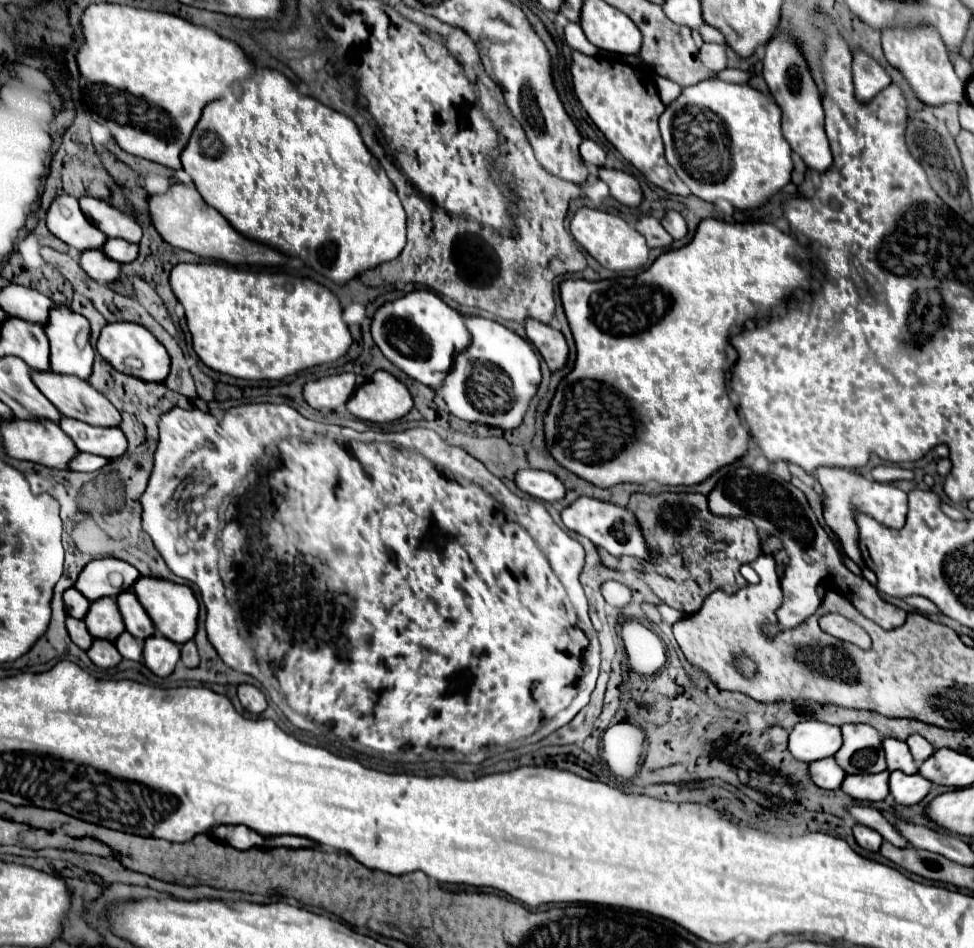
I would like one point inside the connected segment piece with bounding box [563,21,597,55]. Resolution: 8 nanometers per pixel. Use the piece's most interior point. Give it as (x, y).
(574, 34)

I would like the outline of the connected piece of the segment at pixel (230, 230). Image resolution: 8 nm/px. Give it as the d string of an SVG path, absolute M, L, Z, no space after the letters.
M181 183L171 185L165 193L161 195L151 195L149 197L149 211L151 211L151 221L159 235L175 247L187 249L195 255L209 257L209 259L221 259L231 265L265 265L265 267L277 267L285 265L289 257L275 247L269 247L259 241L251 241L249 237L243 237L217 209L209 207L199 191L195 187L187 187Z

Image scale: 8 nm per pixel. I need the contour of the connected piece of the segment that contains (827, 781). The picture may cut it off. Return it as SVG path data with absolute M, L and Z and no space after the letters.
M825 757L809 763L811 779L823 789L837 789L845 779L845 771L837 765L835 757Z

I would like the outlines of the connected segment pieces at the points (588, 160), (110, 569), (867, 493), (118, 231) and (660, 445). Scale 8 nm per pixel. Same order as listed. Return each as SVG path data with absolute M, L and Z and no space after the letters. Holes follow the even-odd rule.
M585 139L579 147L579 153L581 153L581 159L585 161L585 165L591 165L591 167L601 167L605 163L605 151L593 143L591 139Z
M103 557L103 559L93 559L89 561L83 571L77 577L75 587L89 599L95 601L99 597L115 597L119 595L119 591L125 591L131 587L131 583L135 583L135 579L139 577L139 571L115 557ZM111 573L119 573L121 575L121 587L115 587L109 581Z
M819 467L815 471L821 487L823 487L823 517L829 529L839 539L843 551L851 561L855 561L859 567L865 567L861 549L859 549L859 527L857 527L857 515L869 515L875 521L879 521L885 527L901 529L905 525L907 516L907 494L893 485L869 481L863 475L851 473L847 469L837 467Z
M83 195L79 199L81 203L81 211L103 231L107 233L107 237L121 237L127 239L131 243L139 243L141 241L141 227L139 223L125 213L123 209L99 199L99 197L91 197L91 195Z
M703 219L697 225L697 233L691 243L687 243L681 249L667 251L655 259L655 263L645 269L643 273L635 277L615 277L615 279L605 279L605 281L563 281L559 285L561 289L561 303L577 345L577 361L575 367L569 375L565 375L555 389L555 395L551 399L549 409L543 415L543 433L545 433L545 445L547 451L553 455L553 459L565 467L567 471L575 473L577 477L607 489L619 483L647 483L647 481L659 481L661 485L695 485L705 481L713 471L717 471L723 465L733 463L747 451L747 441L749 433L741 425L741 419L737 415L737 409L729 401L725 393L725 373L723 369L737 359L737 351L727 343L729 339L729 329L735 325L743 325L747 319L753 319L755 313L769 311L775 307L781 299L789 297L795 289L811 289L809 287L811 279L811 261L809 261L809 251L801 243L797 243L791 235L785 235L771 223L759 223L759 221L749 221L749 223L725 223L717 219ZM589 453L595 457L595 465L589 469Z

